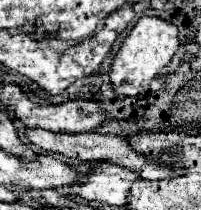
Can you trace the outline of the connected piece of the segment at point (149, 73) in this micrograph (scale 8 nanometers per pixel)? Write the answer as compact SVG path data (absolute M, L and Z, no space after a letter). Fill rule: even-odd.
M142 17L134 25L134 29L126 35L124 43L120 45L112 67L110 67L110 83L120 97L132 97L146 93L150 87L150 81L160 73L160 69L172 59L172 55L178 51L178 29L160 19L160 17Z

